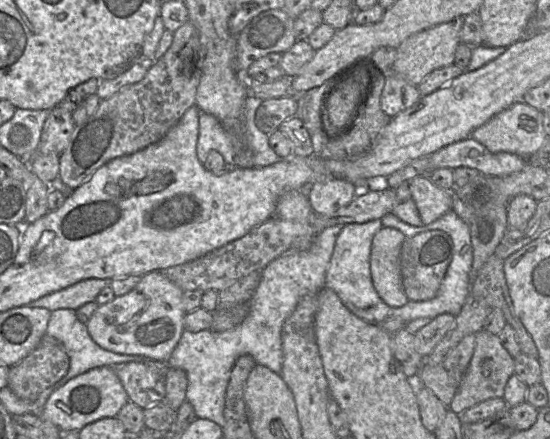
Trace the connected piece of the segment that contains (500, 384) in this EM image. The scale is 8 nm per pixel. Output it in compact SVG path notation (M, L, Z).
M482 329L475 334L475 338L473 356L449 406L450 410L459 415L485 400L502 398L509 378L515 374L514 358L504 348L499 336Z

